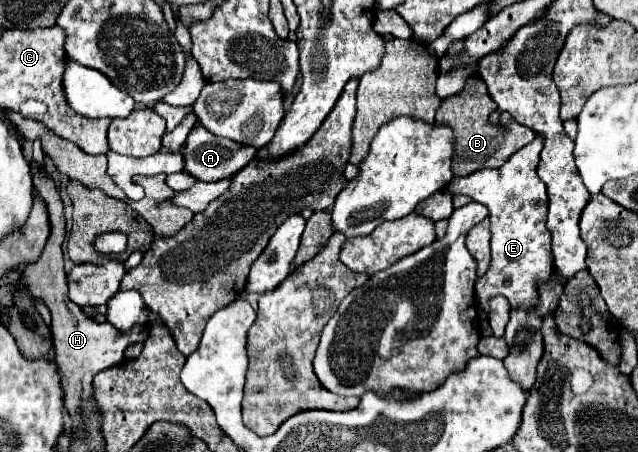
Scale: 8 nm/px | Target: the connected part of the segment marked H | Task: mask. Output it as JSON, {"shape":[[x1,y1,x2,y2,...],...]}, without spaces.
{"shape":[[32,165,34,173,34,187,40,191,42,199,48,205,48,215,52,223,52,235,40,255,40,259,24,269,22,281,24,289,32,297,40,297,50,313,52,313,52,337,54,337,54,361,58,365,60,381,64,387,64,405,70,413,70,431,76,427,76,407,80,407,80,399,84,395,92,395,92,377,100,373,102,369,108,369,112,365,120,365,124,357,124,349,132,343,144,341,148,337,148,331,132,331,132,335,116,335,112,331,110,323,96,323,94,319,88,319,82,309,70,301,68,297,68,287,66,287,66,273,64,273,64,261,62,261,62,241,64,241,64,211,62,211,62,201,58,195,58,189,54,187,54,181,36,165]]}

